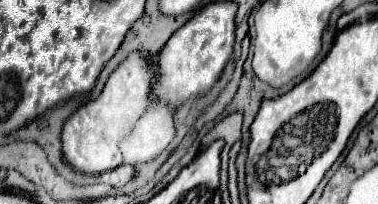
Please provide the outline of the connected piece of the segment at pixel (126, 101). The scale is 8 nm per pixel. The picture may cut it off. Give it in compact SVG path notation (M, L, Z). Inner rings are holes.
M131 53L107 79L101 95L83 107L79 107L63 125L61 141L63 141L63 157L75 167L79 173L103 173L107 169L115 169L121 165L123 155L119 149L119 141L123 139L123 127L129 121L135 121L149 107L159 105L151 97L151 81L153 69L141 53Z

